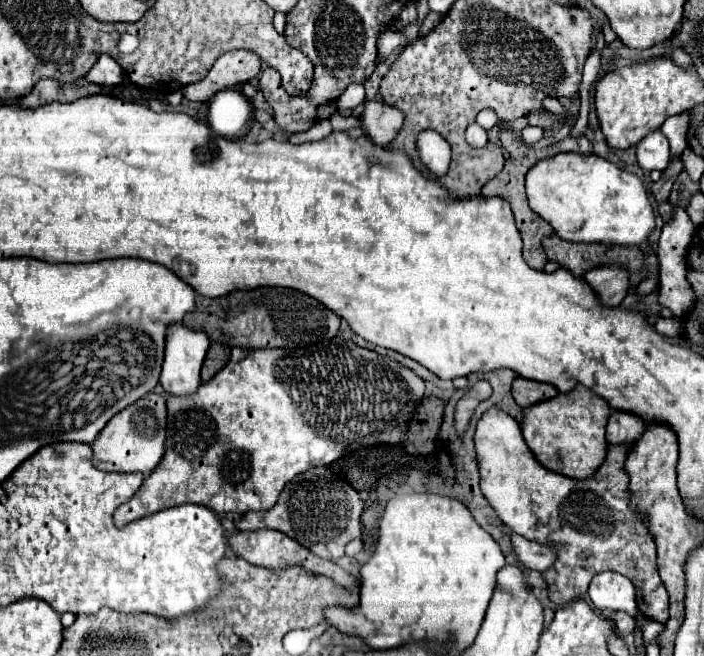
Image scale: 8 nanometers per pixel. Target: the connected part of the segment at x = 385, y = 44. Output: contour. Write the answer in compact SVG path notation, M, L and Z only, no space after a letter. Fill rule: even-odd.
M385 29L379 35L377 41L377 51L379 51L379 59L385 61L387 57L391 57L395 51L401 51L407 45L407 37L403 33L399 33L397 29Z

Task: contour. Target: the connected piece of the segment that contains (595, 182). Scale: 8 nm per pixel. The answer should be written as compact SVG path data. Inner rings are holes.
M559 153L543 159L529 171L525 189L529 207L565 241L635 247L655 231L655 213L641 179L599 155Z

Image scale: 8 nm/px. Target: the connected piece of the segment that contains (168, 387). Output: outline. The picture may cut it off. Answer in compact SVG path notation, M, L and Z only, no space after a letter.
M173 325L167 331L165 361L159 383L169 395L189 395L201 385L201 365L209 349L209 339L203 331Z

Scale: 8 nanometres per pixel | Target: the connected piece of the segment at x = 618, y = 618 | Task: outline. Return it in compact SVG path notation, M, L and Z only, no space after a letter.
M609 611L607 617L613 617L613 621L615 621L615 629L617 629L617 635L619 635L619 637L625 639L627 635L633 633L633 629L635 629L635 619L633 619L631 615Z

